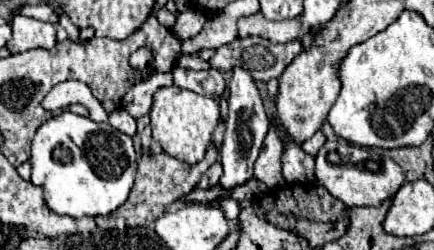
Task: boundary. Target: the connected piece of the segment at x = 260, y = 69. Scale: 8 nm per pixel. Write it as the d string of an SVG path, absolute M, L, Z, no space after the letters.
M246 36L220 46L210 64L216 70L232 70L232 66L240 64L242 58L242 66L252 72L254 80L268 82L270 78L278 78L300 50L300 40L272 44L262 36Z

